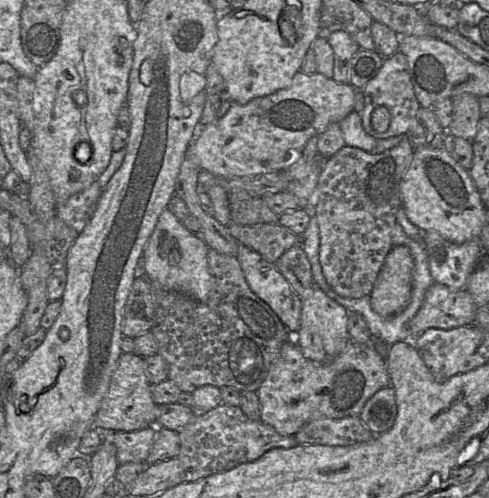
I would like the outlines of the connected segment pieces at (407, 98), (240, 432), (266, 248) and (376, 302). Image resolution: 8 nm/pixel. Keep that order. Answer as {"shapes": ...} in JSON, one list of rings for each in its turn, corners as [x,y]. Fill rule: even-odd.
{"shapes":[[[[400,51],[392,56],[384,58],[378,73],[361,89],[364,96],[364,108],[359,113],[362,126],[365,132],[377,140],[388,139],[396,136],[407,136],[416,115],[421,107],[414,93],[414,86],[411,81],[409,66],[406,57]],[[385,106],[391,113],[391,121],[387,131],[377,132],[371,126],[371,115],[374,109]]],[[[221,403],[178,431],[180,451],[177,458],[184,467],[183,482],[195,482],[207,476],[228,471],[240,464],[253,462],[273,448],[292,448],[298,445],[294,436],[282,436],[259,421],[246,417],[241,407]]],[[[230,223],[227,226],[230,235],[274,264],[288,249],[301,246],[301,236],[297,236],[279,223],[242,226]]],[[[392,247],[370,293],[374,312],[383,318],[400,314],[411,298],[414,260],[408,247]]]]}

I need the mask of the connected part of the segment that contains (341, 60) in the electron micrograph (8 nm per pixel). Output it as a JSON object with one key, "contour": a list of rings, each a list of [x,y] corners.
{"contour":[[[342,30],[331,33],[326,40],[334,52],[332,79],[341,84],[350,84],[351,60],[360,50],[359,45]]]}

